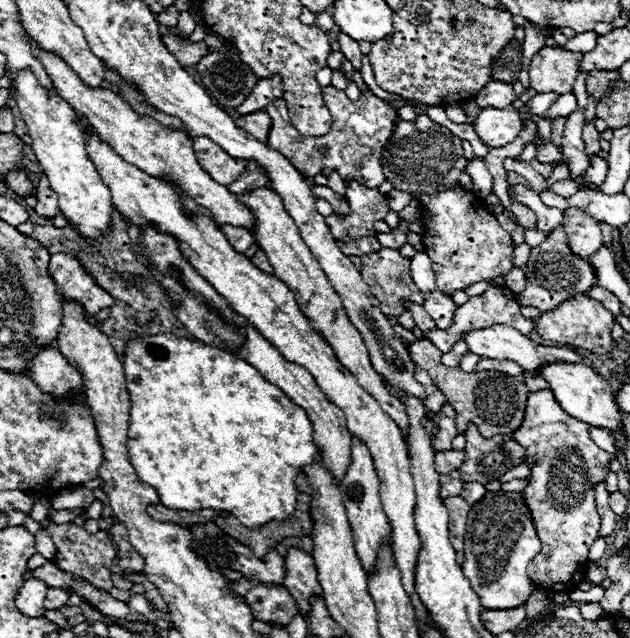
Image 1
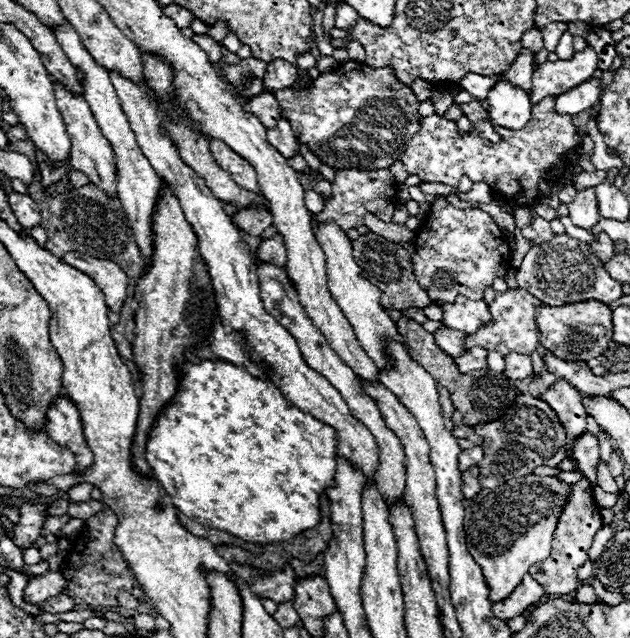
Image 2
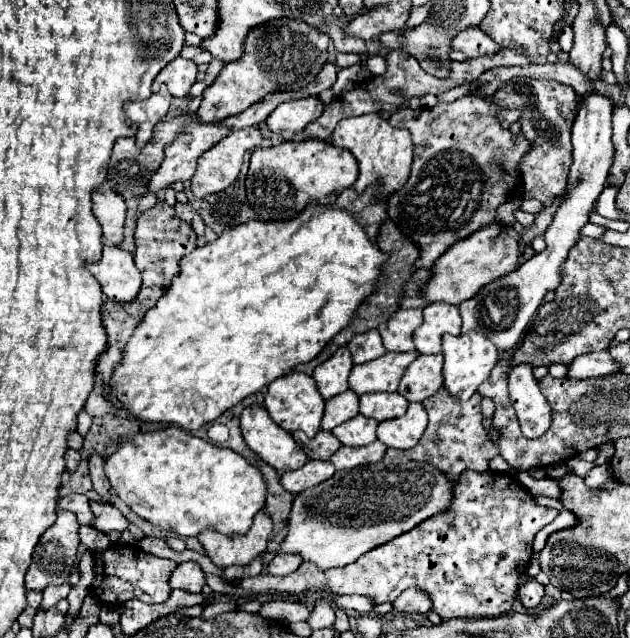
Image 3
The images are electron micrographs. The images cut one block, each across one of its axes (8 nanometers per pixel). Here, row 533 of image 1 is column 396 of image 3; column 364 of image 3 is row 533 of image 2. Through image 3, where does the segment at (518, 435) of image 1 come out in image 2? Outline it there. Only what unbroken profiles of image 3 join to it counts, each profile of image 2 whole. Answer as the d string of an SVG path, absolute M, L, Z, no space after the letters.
M584 476L576 484L570 486L570 492L572 494L568 498L568 504L562 510L560 524L556 526L556 532L552 536L550 558L546 558L544 562L534 564L530 568L530 576L534 580L538 580L540 584L544 584L544 590L548 594L568 594L568 592L574 592L580 586L576 572L578 572L580 566L584 566L584 562L588 558L586 554L588 554L588 548L592 544L594 534L604 526L602 516L600 516L600 508L594 502L592 486Z

